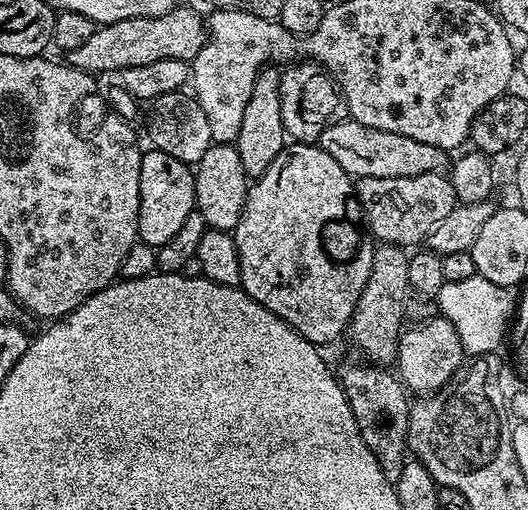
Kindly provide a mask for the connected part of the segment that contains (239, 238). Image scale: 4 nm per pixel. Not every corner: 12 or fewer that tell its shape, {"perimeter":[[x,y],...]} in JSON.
{"perimeter":[[289,142],[249,186],[240,287],[347,332],[374,243],[354,179]]}

